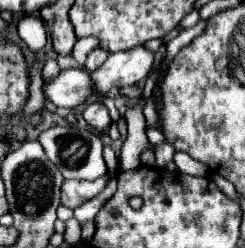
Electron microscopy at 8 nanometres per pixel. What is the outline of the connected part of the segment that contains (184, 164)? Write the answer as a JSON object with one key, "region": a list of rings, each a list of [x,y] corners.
{"region":[[[176,153],[174,155],[174,165],[180,173],[188,173],[188,175],[208,175],[208,167],[204,167],[202,163],[196,163],[196,159],[184,155],[184,153]]]}

